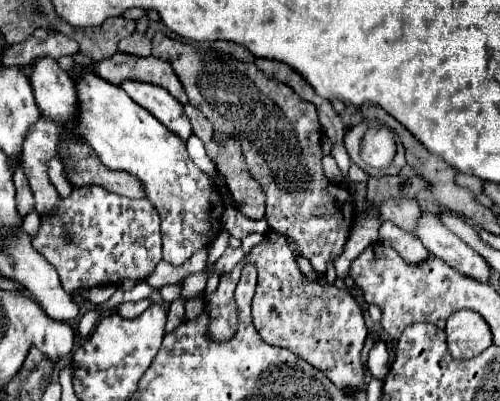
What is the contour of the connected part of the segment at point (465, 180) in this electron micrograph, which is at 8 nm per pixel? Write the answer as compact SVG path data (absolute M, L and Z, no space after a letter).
M458 173L456 175L456 183L460 185L460 187L466 187L466 189L470 189L474 195L478 195L480 193L480 189L482 189L482 179L478 179L478 177L474 177L474 175L462 175L462 173Z

